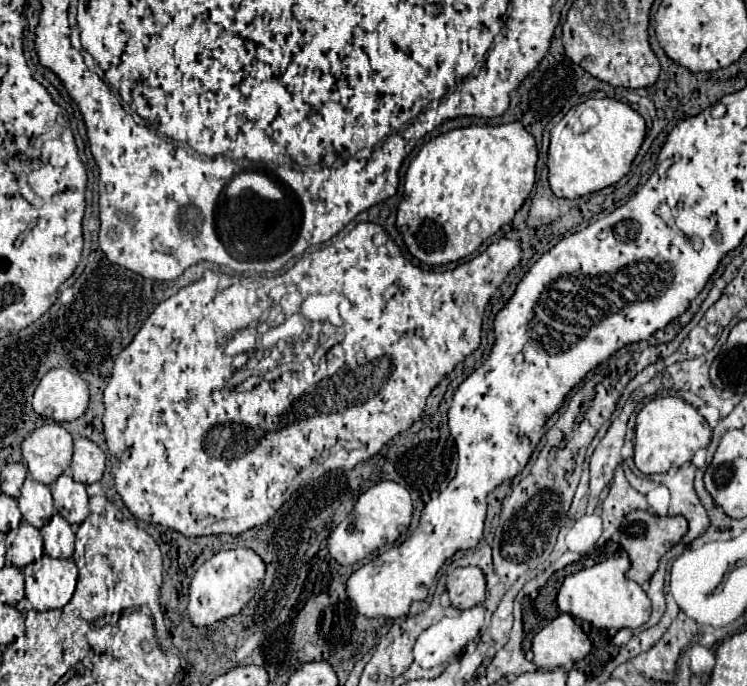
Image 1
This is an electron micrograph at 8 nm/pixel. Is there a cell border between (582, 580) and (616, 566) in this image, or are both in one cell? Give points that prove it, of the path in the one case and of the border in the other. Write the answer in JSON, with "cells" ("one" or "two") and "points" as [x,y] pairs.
{"cells":"one","points":[[599,571]]}

